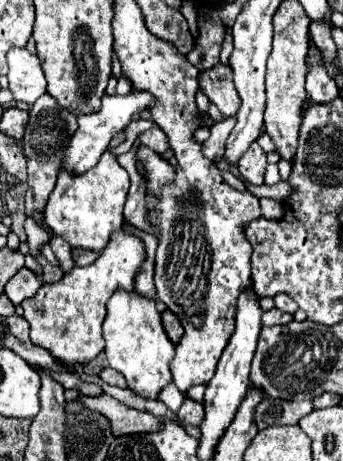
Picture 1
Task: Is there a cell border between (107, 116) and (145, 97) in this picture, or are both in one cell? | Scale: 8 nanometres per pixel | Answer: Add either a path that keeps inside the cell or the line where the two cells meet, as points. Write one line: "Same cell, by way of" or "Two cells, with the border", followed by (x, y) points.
Same cell, by way of (126, 107)

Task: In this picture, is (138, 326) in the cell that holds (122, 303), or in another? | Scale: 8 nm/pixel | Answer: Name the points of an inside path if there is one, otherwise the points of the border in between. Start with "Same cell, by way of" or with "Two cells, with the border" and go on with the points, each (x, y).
Same cell, by way of (129, 315)

